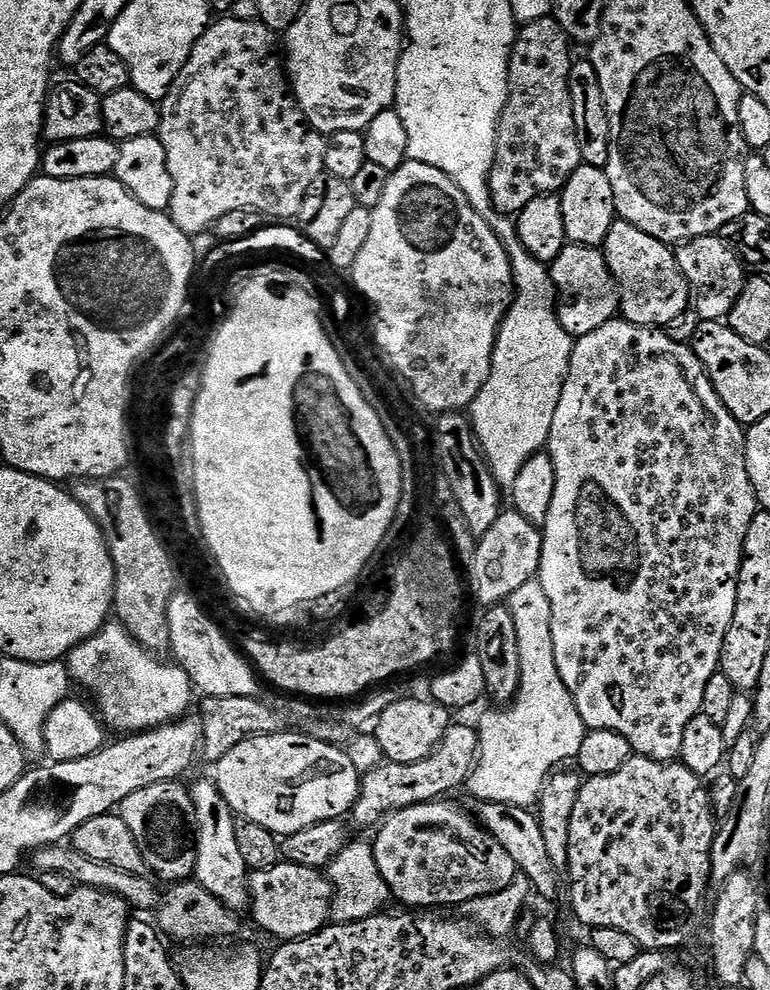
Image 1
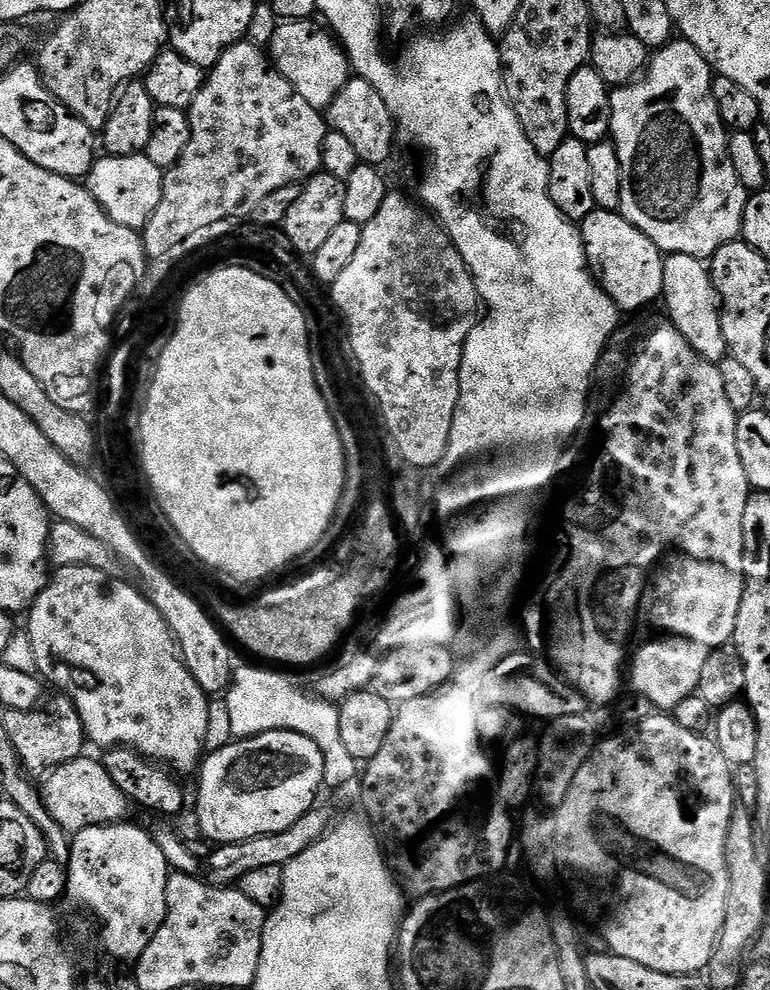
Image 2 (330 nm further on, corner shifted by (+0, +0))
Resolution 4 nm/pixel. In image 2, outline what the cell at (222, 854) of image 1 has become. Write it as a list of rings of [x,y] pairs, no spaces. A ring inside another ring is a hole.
[[[66,566],[65,568],[56,568],[51,573],[47,586],[40,591],[38,598],[26,613],[26,619],[28,619],[26,631],[30,638],[30,643],[34,646],[36,672],[49,685],[52,683],[56,687],[53,689],[57,693],[67,696],[69,700],[74,702],[74,706],[82,718],[85,737],[91,743],[93,740],[100,747],[100,750],[107,750],[117,746],[133,748],[135,752],[140,752],[148,759],[167,766],[173,773],[179,774],[181,777],[188,776],[191,772],[193,775],[199,769],[202,757],[206,752],[204,739],[208,736],[209,693],[204,692],[202,686],[198,686],[198,682],[194,682],[194,674],[190,674],[190,670],[184,665],[184,658],[181,649],[178,647],[178,641],[172,635],[172,631],[169,630],[168,623],[164,621],[162,614],[148,601],[147,596],[144,595],[139,587],[131,588],[126,581],[115,580],[116,578],[115,575],[90,566]]]

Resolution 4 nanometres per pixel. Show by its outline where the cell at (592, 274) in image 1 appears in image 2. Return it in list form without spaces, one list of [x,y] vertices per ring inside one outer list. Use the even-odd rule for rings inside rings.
[[[594,211],[582,221],[579,230],[592,275],[621,313],[636,312],[655,300],[657,303],[663,297],[664,256],[660,248],[654,246],[654,242],[646,238],[646,234],[635,228],[625,216],[620,215],[619,211]]]

